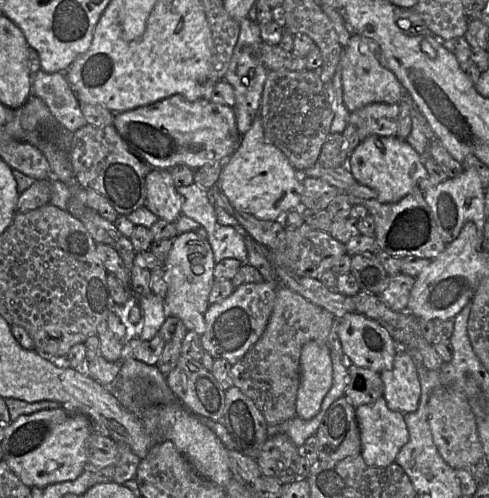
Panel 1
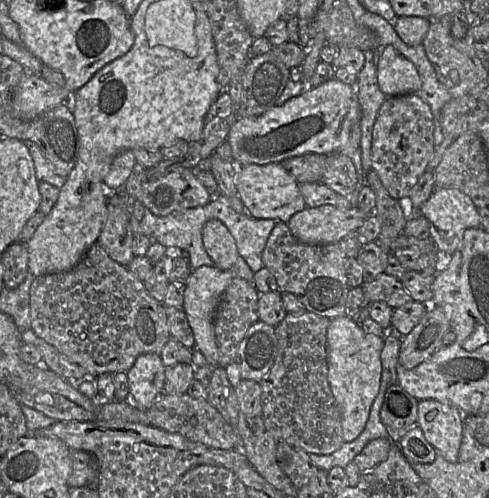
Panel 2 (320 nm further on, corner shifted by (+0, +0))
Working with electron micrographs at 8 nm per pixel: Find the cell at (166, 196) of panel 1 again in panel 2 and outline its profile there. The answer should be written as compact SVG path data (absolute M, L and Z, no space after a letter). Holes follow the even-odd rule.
M216 219L208 220L202 229L202 240L215 266L220 270L231 270L240 255L227 227Z

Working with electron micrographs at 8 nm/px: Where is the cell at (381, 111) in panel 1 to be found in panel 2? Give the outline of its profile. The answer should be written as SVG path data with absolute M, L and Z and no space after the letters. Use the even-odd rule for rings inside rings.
M415 93L387 96L373 126L371 162L372 169L393 198L410 198L411 190L426 171L435 148L429 105Z

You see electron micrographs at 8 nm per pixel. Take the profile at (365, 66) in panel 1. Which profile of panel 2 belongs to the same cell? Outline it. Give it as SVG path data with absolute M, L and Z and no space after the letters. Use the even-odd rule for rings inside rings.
M383 45L378 51L377 80L386 96L416 93L421 80L415 65L392 45Z

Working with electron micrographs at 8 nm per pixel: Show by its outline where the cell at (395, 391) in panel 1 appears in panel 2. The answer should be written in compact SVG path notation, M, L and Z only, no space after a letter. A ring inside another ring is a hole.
M435 399L418 401L417 426L422 429L427 441L437 451L437 455L443 456L449 462L458 460L464 424L465 416L456 407Z

